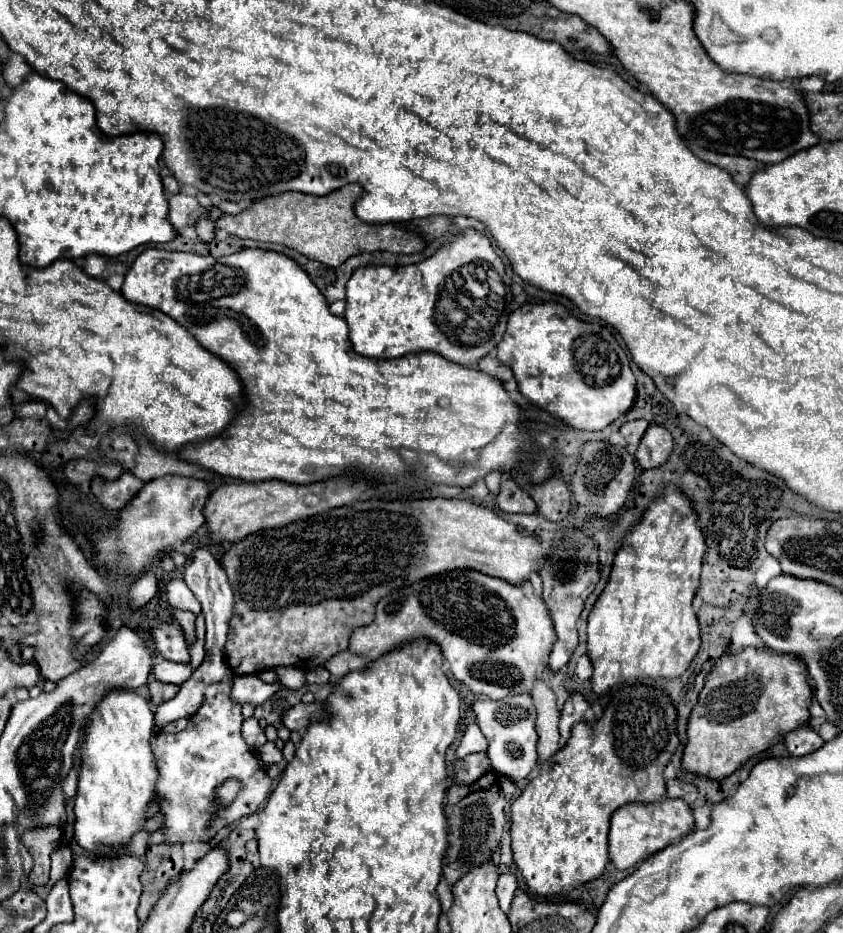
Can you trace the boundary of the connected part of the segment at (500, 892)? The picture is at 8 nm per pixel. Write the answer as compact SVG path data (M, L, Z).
M513 872L499 874L497 896L499 896L499 904L501 904L501 908L505 910L505 914L507 914L509 908L511 908L511 900L513 900L513 894L515 894L517 888L519 888L519 884L517 884L517 878L515 878Z

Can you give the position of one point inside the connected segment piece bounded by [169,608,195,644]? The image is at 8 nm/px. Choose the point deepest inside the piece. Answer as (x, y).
(186, 620)

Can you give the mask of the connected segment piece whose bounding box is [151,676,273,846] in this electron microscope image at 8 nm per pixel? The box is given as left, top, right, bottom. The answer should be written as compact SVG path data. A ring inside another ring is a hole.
M233 676L223 678L221 682L209 684L203 692L203 704L189 718L189 724L185 730L177 734L153 734L151 736L151 750L155 758L155 766L159 770L159 778L155 784L155 800L159 802L159 810L163 814L163 832L165 840L163 844L185 844L185 842L207 842L213 840L215 834L233 822L237 822L243 816L249 816L253 812L259 812L267 796L273 788L273 780L267 774L267 766L255 758L253 750L247 746L247 742L241 736L241 704L231 700L231 688L233 688ZM227 780L241 780L243 782L243 804L229 804L229 806L215 806L215 788L221 786Z

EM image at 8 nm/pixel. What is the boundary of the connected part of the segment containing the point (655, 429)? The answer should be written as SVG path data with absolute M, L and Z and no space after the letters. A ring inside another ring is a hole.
M651 424L637 446L635 458L641 468L655 468L669 458L671 446L673 446L673 438L669 430L663 426Z

